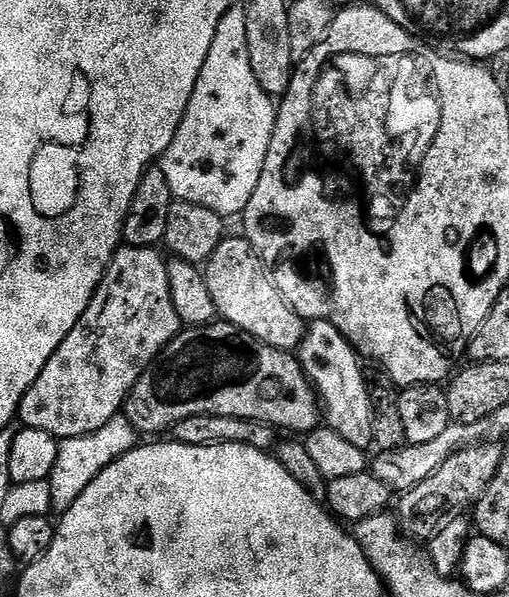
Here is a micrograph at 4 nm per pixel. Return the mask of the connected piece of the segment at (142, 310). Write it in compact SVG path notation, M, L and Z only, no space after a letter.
M126 245L119 248L105 275L92 295L78 325L66 333L66 338L56 347L52 359L44 363L44 371L28 387L18 408L17 420L25 428L48 431L54 437L65 439L88 435L108 423L108 419L119 416L125 406L132 387L142 377L142 372L151 365L167 343L183 328L172 303L172 291L168 287L167 258L158 254L157 248Z

